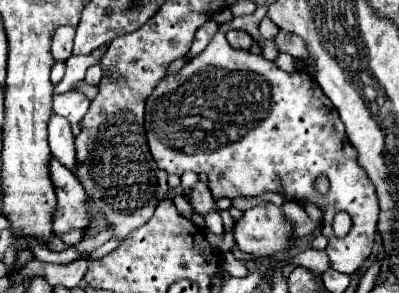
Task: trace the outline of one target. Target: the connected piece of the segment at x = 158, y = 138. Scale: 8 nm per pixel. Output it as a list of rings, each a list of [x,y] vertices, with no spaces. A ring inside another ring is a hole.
[[[217,32],[199,56],[185,64],[175,76],[165,76],[153,88],[145,108],[145,130],[151,154],[159,168],[177,176],[187,170],[207,174],[213,198],[235,198],[241,194],[259,196],[265,192],[275,192],[291,196],[287,200],[295,200],[299,204],[321,206],[325,212],[321,234],[329,240],[325,250],[337,272],[353,274],[369,258],[379,216],[375,188],[369,182],[365,170],[357,166],[357,152],[345,136],[345,128],[343,122],[339,122],[337,110],[329,98],[321,94],[321,88],[305,70],[295,70],[293,74],[283,72],[263,56],[247,50],[233,50],[225,34]],[[317,176],[329,178],[329,194],[325,198],[321,198],[313,188]],[[339,210],[345,210],[353,220],[353,226],[345,238],[335,238],[331,230],[331,220]]]

